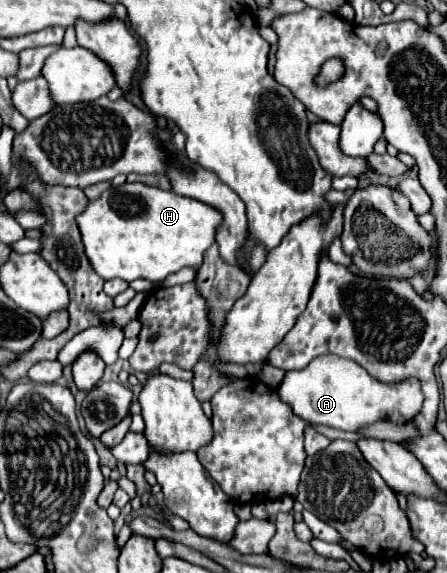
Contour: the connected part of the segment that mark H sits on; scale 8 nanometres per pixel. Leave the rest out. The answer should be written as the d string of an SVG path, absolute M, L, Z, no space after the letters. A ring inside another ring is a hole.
M129 181L107 189L77 215L85 253L99 277L119 277L125 281L149 279L153 283L163 281L183 267L199 269L203 253L215 243L219 221L219 211L201 201Z

